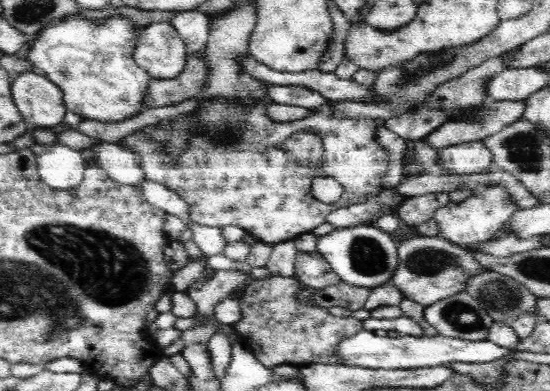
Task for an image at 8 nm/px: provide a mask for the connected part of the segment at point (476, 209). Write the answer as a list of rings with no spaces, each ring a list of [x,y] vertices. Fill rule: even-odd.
[[[495,184],[479,187],[464,201],[457,203],[449,201],[444,206],[439,206],[432,218],[439,224],[438,236],[471,248],[473,244],[487,241],[501,233],[501,229],[510,222],[515,211],[518,211],[518,206],[507,189]]]

